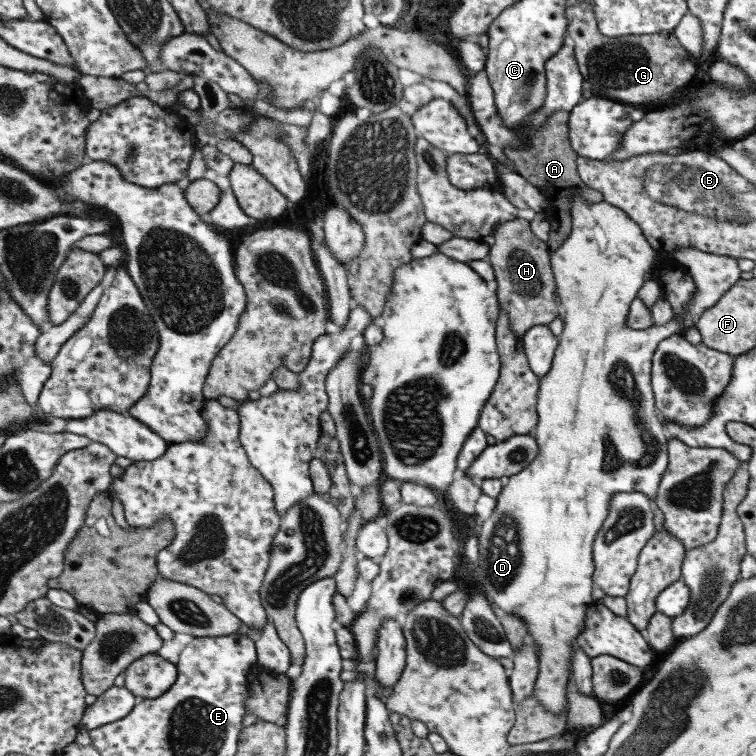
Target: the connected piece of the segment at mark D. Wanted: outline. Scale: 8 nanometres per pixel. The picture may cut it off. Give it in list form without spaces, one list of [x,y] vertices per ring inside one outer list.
[[[582,198],[564,200],[570,216],[571,231],[569,231],[567,239],[561,243],[561,246],[557,250],[553,251],[553,253],[548,252],[549,268],[551,268],[551,274],[553,274],[553,280],[555,280],[556,284],[554,295],[560,309],[560,317],[563,319],[563,329],[558,336],[558,343],[554,350],[554,357],[549,366],[549,371],[539,380],[535,405],[538,416],[537,424],[531,432],[537,445],[537,454],[523,470],[508,477],[507,484],[502,486],[501,492],[496,498],[496,504],[491,513],[489,513],[489,518],[484,520],[481,525],[481,531],[478,533],[477,567],[474,567],[467,559],[459,556],[455,572],[459,571],[459,574],[461,574],[460,568],[463,568],[463,578],[471,578],[471,582],[483,590],[485,596],[487,596],[487,599],[490,600],[491,605],[495,609],[507,614],[518,615],[520,620],[526,624],[526,634],[534,642],[536,652],[538,652],[536,654],[538,673],[532,688],[532,695],[547,713],[559,715],[567,707],[567,731],[569,731],[569,734],[587,735],[596,730],[596,728],[599,728],[599,726],[602,726],[602,712],[597,704],[591,703],[591,696],[583,696],[576,691],[576,686],[570,678],[569,666],[571,662],[571,644],[573,644],[576,636],[584,629],[587,605],[594,600],[591,588],[592,572],[594,571],[592,542],[594,541],[595,533],[600,530],[600,526],[603,524],[603,519],[607,518],[610,496],[616,492],[643,493],[649,500],[649,508],[651,508],[653,514],[653,526],[655,526],[653,530],[659,533],[662,528],[663,515],[659,511],[659,507],[656,506],[654,498],[661,475],[667,464],[666,440],[670,438],[670,434],[667,429],[663,428],[662,418],[656,410],[653,391],[650,385],[650,367],[652,363],[651,357],[658,342],[668,336],[680,334],[681,330],[680,316],[677,315],[673,315],[673,318],[669,322],[652,330],[635,331],[625,326],[625,319],[630,303],[637,297],[637,290],[639,290],[641,284],[649,280],[656,254],[651,250],[651,246],[648,246],[647,240],[643,238],[639,227],[620,208],[611,206],[603,200],[595,204],[589,204],[586,200],[582,200]]]

